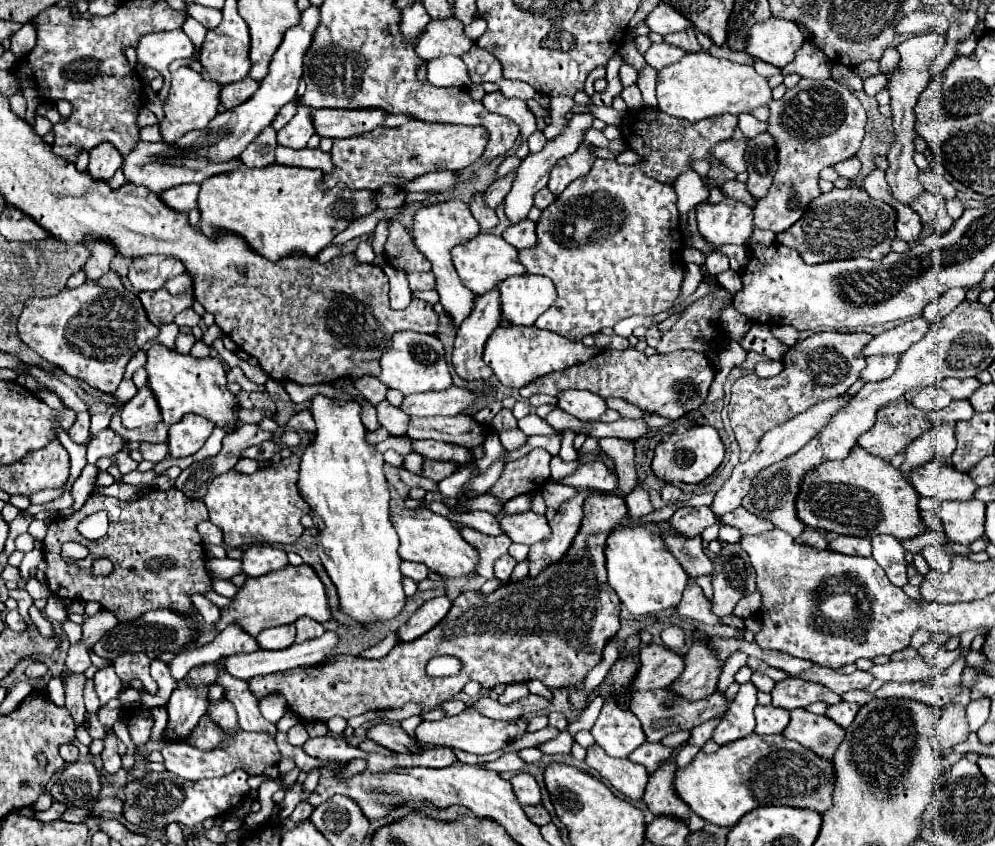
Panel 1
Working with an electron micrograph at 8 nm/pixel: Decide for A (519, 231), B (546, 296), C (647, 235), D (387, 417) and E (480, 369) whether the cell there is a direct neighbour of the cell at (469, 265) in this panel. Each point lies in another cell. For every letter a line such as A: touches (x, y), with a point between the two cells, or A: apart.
A: touches (509, 243)
B: touches (510, 276)
C: touches (521, 263)
D: apart
E: touches (486, 291)

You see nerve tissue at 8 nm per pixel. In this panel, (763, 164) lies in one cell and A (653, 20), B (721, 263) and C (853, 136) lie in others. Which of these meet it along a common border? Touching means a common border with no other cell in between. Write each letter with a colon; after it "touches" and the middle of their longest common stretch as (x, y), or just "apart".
A: apart
B: apart
C: touches (777, 163)

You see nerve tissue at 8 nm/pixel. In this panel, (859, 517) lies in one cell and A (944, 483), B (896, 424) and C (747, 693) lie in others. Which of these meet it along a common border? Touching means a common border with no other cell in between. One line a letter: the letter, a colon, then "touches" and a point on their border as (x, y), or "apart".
A: touches (912, 486)
B: touches (872, 454)
C: apart

